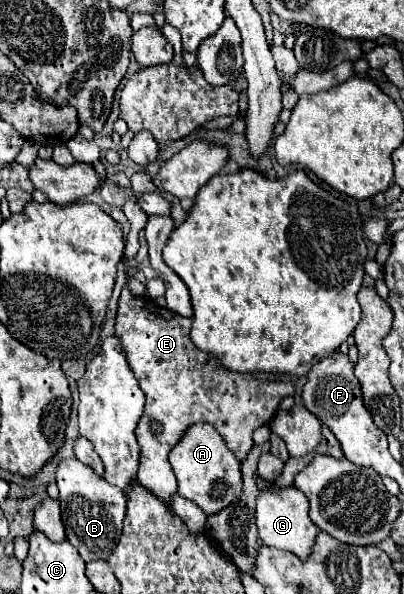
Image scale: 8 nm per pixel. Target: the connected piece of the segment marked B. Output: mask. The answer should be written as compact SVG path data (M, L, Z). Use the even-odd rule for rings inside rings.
M66 458L58 464L56 484L60 488L58 500L62 506L66 540L80 552L80 556L86 562L108 560L110 552L114 552L114 546L122 534L128 504L126 494L110 486L104 478L100 478L90 466L82 464L78 458Z

